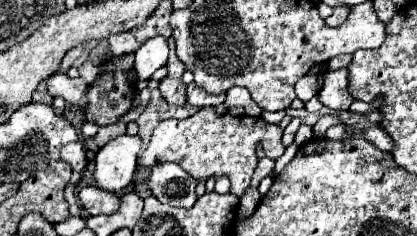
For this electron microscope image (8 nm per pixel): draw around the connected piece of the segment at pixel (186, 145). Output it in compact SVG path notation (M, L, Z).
M202 108L194 116L186 120L164 120L156 126L152 140L144 154L140 156L140 164L154 166L162 162L180 164L192 178L208 180L213 174L215 178L225 175L232 182L232 194L242 198L250 188L250 178L258 164L256 158L256 142L262 142L267 157L276 160L286 148L282 142L282 128L276 124L268 124L262 118L232 118L218 116L212 108Z

